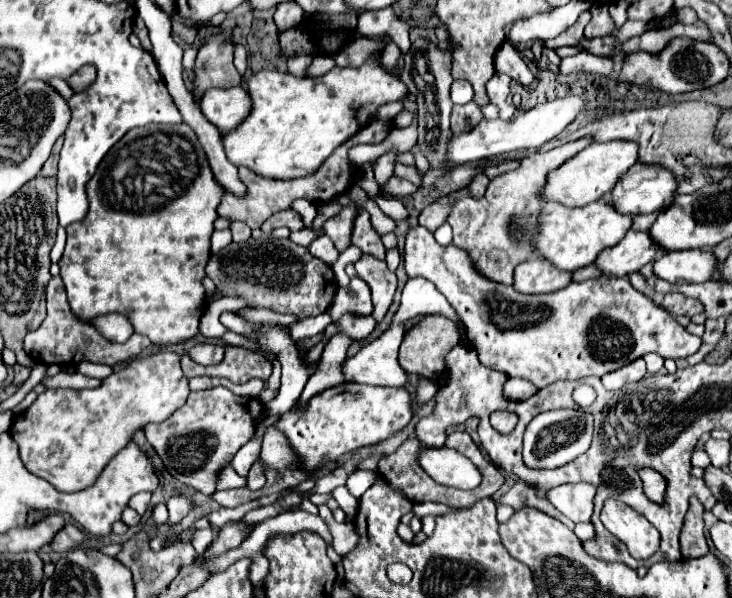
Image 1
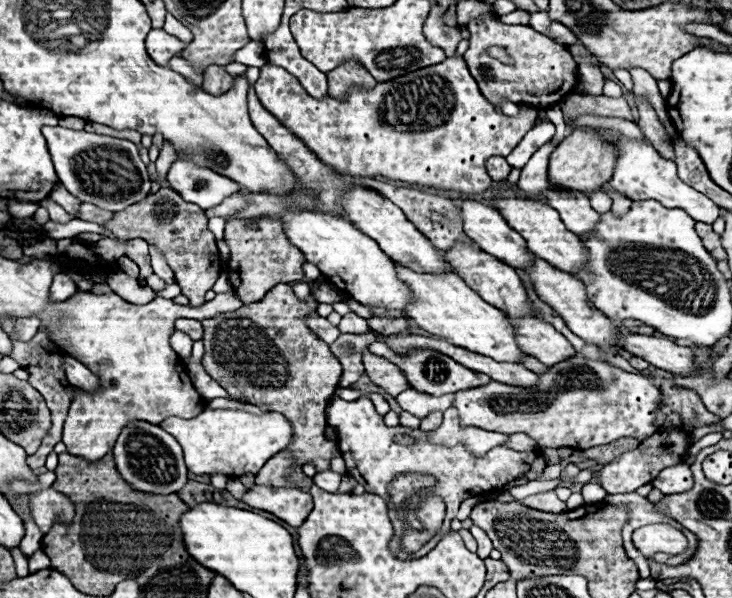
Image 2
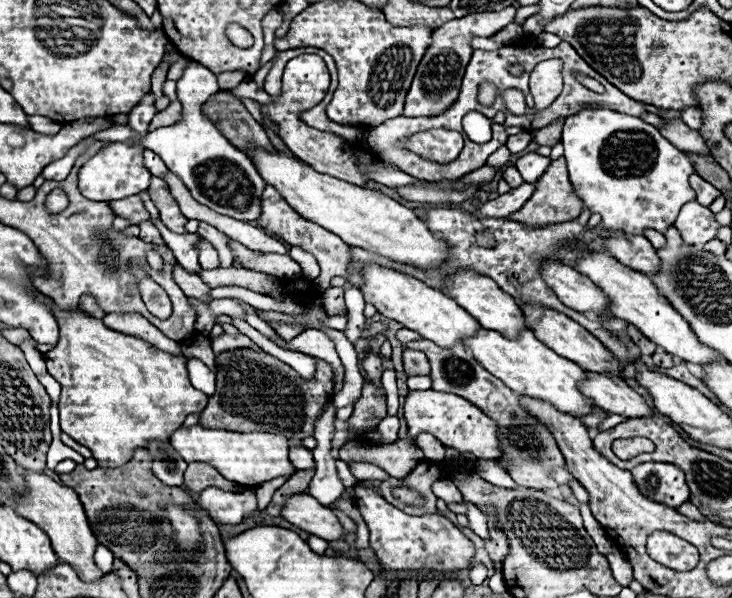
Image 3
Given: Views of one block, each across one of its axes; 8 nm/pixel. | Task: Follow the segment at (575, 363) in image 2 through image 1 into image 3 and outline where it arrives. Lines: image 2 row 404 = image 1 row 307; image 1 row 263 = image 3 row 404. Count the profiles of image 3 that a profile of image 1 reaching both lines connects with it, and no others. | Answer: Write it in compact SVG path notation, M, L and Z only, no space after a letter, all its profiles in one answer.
M408 390L406 404L404 404L404 418L408 424L410 436L430 432L444 446L456 448L458 452L470 452L476 458L486 458L486 460L500 458L496 422L488 418L480 408L472 406L468 400L456 394L446 394L446 392L436 392L436 390Z

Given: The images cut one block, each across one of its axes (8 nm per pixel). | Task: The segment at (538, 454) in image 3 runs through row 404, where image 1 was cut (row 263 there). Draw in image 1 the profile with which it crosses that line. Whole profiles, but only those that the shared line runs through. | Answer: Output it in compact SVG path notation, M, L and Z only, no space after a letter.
M584 136L580 140L562 144L548 152L530 154L520 162L516 170L490 180L484 198L480 200L460 198L454 204L448 216L448 224L454 230L454 244L462 250L470 250L476 268L484 274L490 274L490 280L500 284L512 284L514 268L520 262L536 256L536 250L532 248L532 240L536 238L538 216L544 204L542 188L546 184L546 176L548 172L564 164L568 158L584 150L588 144L592 144L592 136Z

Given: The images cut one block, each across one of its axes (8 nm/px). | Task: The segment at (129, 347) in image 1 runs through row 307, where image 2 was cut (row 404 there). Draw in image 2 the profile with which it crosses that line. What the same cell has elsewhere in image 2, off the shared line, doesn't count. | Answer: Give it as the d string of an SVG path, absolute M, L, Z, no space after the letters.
M38 332L36 338L32 338L32 342L16 342L14 340L14 350L10 354L14 360L18 360L22 364L24 370L30 372L30 384L44 396L48 408L50 408L50 414L52 414L52 428L48 430L48 434L44 436L40 448L36 454L28 456L28 466L32 468L40 468L44 466L46 462L46 456L52 452L52 448L62 440L62 424L64 424L64 418L66 418L66 412L68 412L68 406L72 402L72 386L68 384L66 376L64 376L64 370L60 366L62 358L64 358L64 352L52 342L48 340L48 336L44 332Z

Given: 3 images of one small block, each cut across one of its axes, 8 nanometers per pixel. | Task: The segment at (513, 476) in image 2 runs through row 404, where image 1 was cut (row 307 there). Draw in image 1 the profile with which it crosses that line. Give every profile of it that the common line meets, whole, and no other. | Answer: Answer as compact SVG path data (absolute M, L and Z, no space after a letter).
M358 276L350 278L350 284L346 288L339 287L337 289L327 312L331 315L333 324L344 314L370 316L372 314L372 300L370 300L368 284Z

